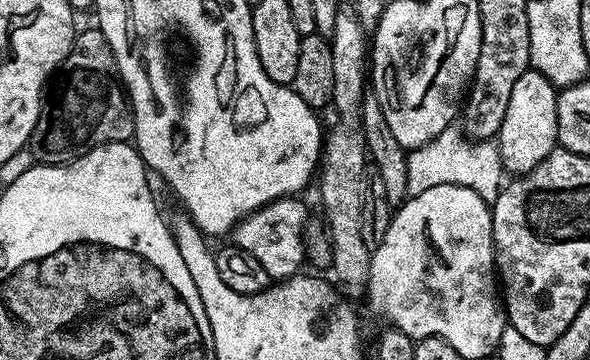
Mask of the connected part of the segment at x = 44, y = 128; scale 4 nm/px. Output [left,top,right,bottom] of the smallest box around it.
[30,29,136,165]

